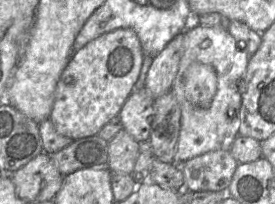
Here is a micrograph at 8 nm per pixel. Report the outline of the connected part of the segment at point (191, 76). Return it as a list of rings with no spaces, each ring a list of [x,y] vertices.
[[[192,65],[185,73],[185,97],[193,105],[207,108],[217,91],[217,75],[212,66]]]

